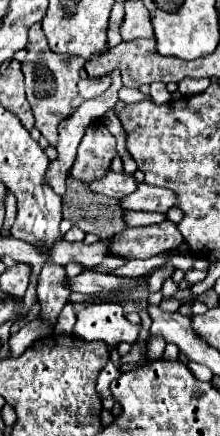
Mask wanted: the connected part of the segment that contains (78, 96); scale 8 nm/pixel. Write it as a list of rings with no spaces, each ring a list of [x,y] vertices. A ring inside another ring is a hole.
[[[35,23],[29,29],[29,43],[27,43],[27,55],[21,61],[21,71],[25,75],[25,87],[27,87],[27,101],[33,109],[35,117],[35,129],[41,131],[45,139],[49,139],[51,145],[57,143],[57,125],[65,115],[73,113],[77,105],[81,105],[85,99],[102,95],[111,85],[108,75],[99,79],[81,79],[79,67],[83,67],[83,59],[73,59],[71,63],[65,63],[57,53],[49,49],[49,43],[45,39],[45,33],[41,31],[41,25]]]

